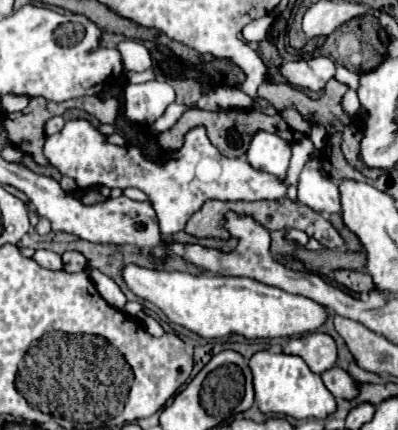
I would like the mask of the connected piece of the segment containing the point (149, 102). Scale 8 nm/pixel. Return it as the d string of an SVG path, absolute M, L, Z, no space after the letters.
M152 80L144 84L128 84L124 90L124 112L132 122L152 124L174 102L176 92L168 82Z

